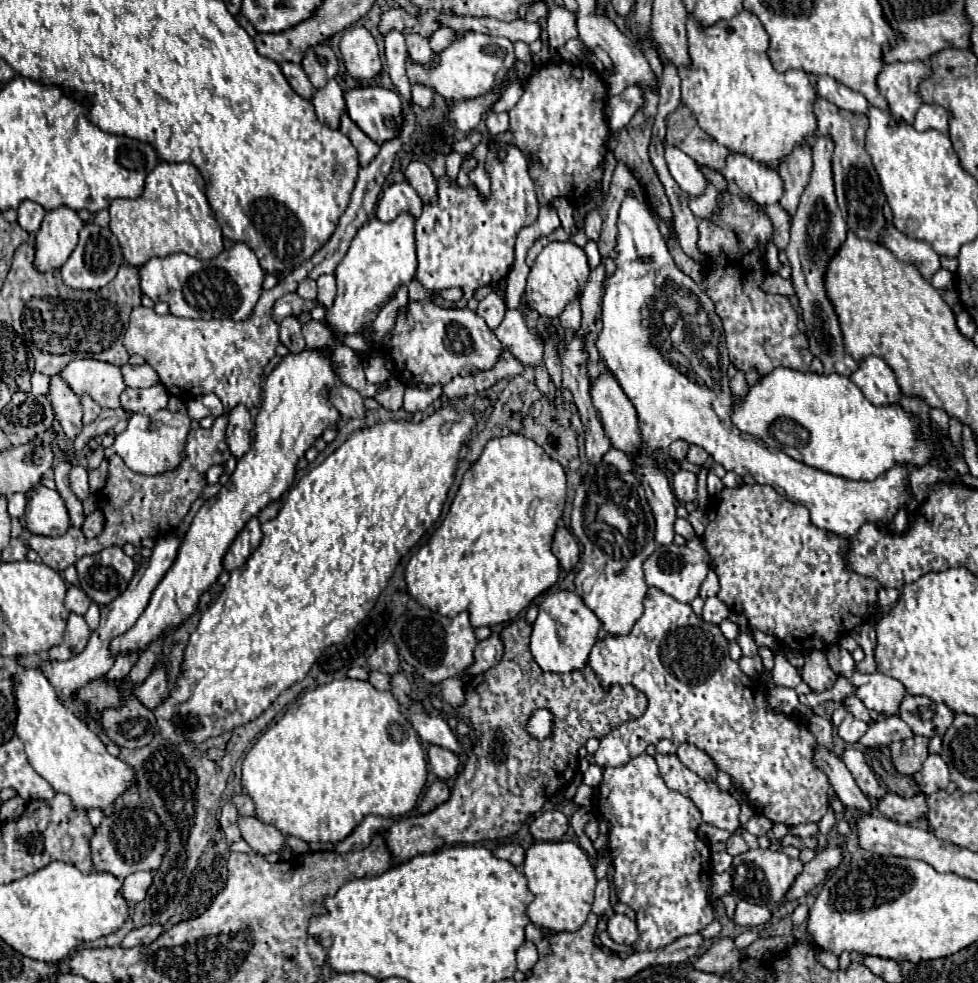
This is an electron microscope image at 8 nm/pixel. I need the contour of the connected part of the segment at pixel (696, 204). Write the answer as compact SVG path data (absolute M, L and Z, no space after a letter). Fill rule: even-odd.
M708 183L708 193L704 193L704 197L690 197L690 209L692 213L696 213L696 217L700 219L714 219L718 215L718 205L716 205L716 189L712 183Z

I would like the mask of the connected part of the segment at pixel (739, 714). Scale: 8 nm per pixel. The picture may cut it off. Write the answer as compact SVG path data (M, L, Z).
M650 587L644 599L644 615L636 621L632 631L628 635L606 635L598 639L588 663L604 687L628 683L648 697L648 707L642 717L620 725L600 739L600 749L594 753L596 765L604 769L626 765L632 757L638 757L648 745L656 745L660 739L670 739L676 745L690 743L708 753L718 769L732 777L758 815L792 827L800 823L818 823L826 815L830 783L824 771L814 765L816 737L796 715L768 709L766 683L740 671L738 661L732 661L728 655L728 641L720 627L698 617L688 603L680 603L660 589Z

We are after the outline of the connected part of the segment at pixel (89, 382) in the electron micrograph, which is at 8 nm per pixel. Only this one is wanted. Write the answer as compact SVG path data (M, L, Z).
M74 359L60 371L60 377L76 395L90 395L104 409L120 407L118 397L126 389L120 367L96 359Z

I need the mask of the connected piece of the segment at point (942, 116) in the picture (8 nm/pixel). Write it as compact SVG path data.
M922 105L916 113L914 127L918 131L936 129L940 133L948 133L948 115L950 115L950 111L940 105Z

